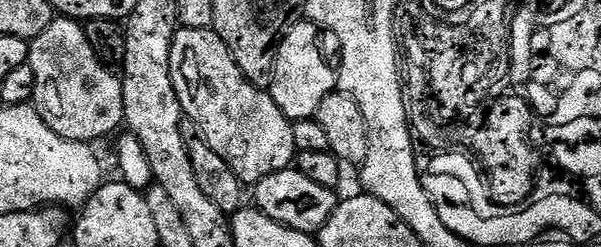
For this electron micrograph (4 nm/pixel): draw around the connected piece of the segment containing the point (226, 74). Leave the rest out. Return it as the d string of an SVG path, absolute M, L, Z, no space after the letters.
M178 27L171 46L171 78L175 82L175 94L179 94L182 113L188 120L198 124L211 150L215 150L215 154L219 154L219 158L223 158L223 162L235 170L242 185L255 186L267 178L267 174L275 174L294 163L298 151L293 121L285 117L279 106L275 106L266 89L256 88L241 73L231 50L212 28L191 30Z

